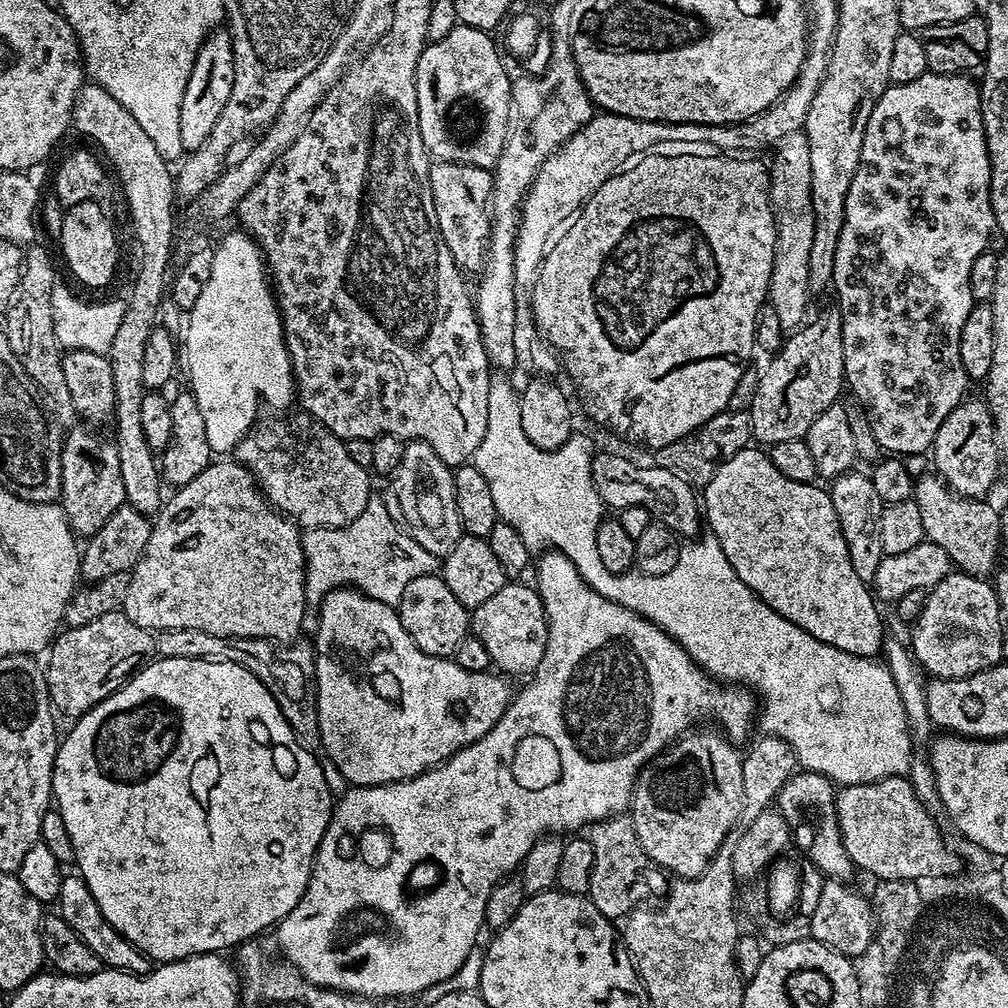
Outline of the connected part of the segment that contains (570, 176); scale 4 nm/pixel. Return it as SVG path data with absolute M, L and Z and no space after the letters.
M613 112L593 115L592 120L574 133L554 155L546 157L524 198L514 246L514 354L519 371L544 374L547 373L544 372L547 368L552 368L555 364L557 367L558 364L557 353L547 340L541 338L540 330L536 327L530 299L540 261L544 259L545 251L553 239L552 231L571 221L584 207L584 201L598 190L598 186L615 176L633 157L651 153L655 144L664 142L684 144L680 146L708 144L724 152L756 152L774 146L771 140L748 140L748 136L744 136L744 123L666 124L661 120L635 120L615 116Z

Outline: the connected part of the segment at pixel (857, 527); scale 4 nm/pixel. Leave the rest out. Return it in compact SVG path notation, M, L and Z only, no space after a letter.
M859 470L843 472L830 484L830 495L834 502L834 514L842 526L842 538L846 538L846 550L850 550L850 563L854 565L854 574L865 582L870 582L878 570L878 562L885 556L880 537L880 519L884 503L874 490L871 475L864 476Z

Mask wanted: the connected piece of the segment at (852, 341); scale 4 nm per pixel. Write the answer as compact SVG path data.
M925 72L922 78L914 78L914 82L906 82L905 84L892 84L882 94L882 98L878 98L878 102L874 106L874 114L870 114L870 122L866 122L866 138L862 138L862 158L858 162L858 174L854 174L854 182L850 182L850 194L846 194L846 218L842 226L842 234L838 238L838 250L834 254L834 274L832 275L831 287L836 288L836 296L838 307L842 314L842 350L844 351L844 378L847 387L852 388L852 396L854 400L861 404L865 410L864 420L868 424L868 428L872 431L872 436L876 439L876 444L880 448L885 448L885 453L895 454L900 458L909 458L908 456L916 456L919 452L927 453L931 449L934 438L938 434L938 426L942 426L942 422L946 422L956 407L960 405L960 401L965 399L964 384L966 385L966 377L964 375L964 367L962 366L962 354L960 353L960 339L962 338L962 325L966 322L966 318L970 315L970 310L974 303L972 291L970 290L970 270L974 267L974 258L978 258L978 254L989 251L992 235L997 235L998 229L996 219L994 218L994 210L990 206L990 158L986 150L986 134L984 133L984 123L982 122L982 106L980 105L980 85L973 77L968 74L955 72L954 74L938 74L937 72Z

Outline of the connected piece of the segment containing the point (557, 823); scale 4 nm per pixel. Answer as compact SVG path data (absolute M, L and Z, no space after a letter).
M548 550L544 554L534 564L534 587L542 598L548 619L546 654L542 654L542 662L538 662L535 672L531 673L529 680L532 681L521 692L517 691L513 695L502 718L498 718L498 722L494 722L494 726L482 738L471 741L429 772L393 784L352 786L341 800L339 797L335 801L332 817L316 851L316 861L312 863L306 890L298 906L294 906L294 910L290 910L290 914L286 914L286 918L282 918L274 928L276 944L284 951L283 959L299 970L311 984L365 998L420 996L428 987L451 978L463 966L467 955L477 947L476 935L480 928L485 927L484 911L490 890L494 890L497 882L519 869L526 854L530 854L532 847L545 834L572 834L575 828L584 830L600 820L621 815L632 803L632 791L641 770L651 764L665 748L672 747L695 725L692 723L703 716L709 716L714 723L720 724L716 725L719 731L737 746L743 745L753 735L752 724L754 728L758 700L747 687L721 682L709 676L692 661L681 644L673 636L666 635L657 624L652 624L634 610L602 598L602 594L595 592L580 577L574 564L560 552Z

